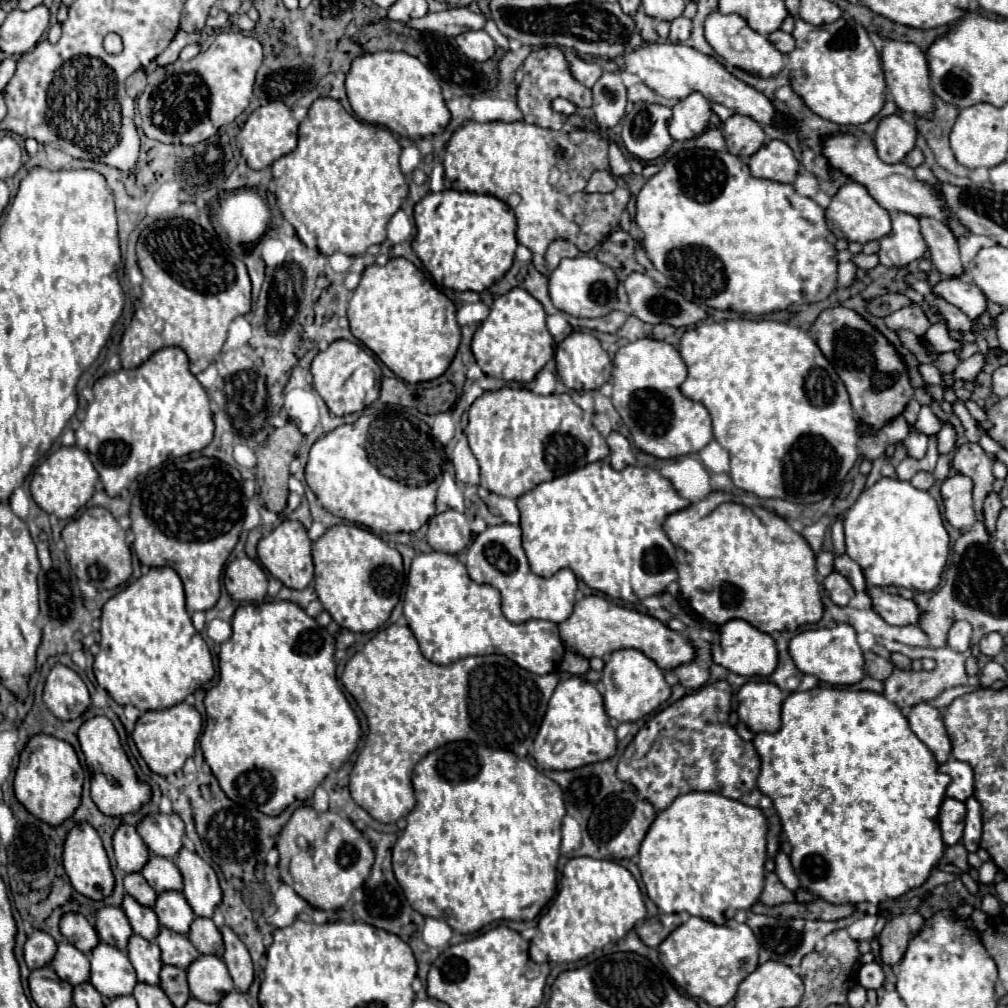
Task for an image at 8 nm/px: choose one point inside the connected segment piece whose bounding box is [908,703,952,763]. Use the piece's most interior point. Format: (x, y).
(925, 720)

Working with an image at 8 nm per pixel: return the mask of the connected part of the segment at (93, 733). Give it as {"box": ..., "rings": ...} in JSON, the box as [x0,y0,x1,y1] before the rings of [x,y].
{"box":[78,715,150,817],"rings":[[[98,715],[84,721],[78,731],[78,741],[86,757],[86,765],[90,769],[90,797],[104,815],[118,817],[118,815],[134,813],[140,809],[140,805],[144,805],[150,799],[150,787],[136,777],[134,767],[124,755],[118,733],[108,717]]]}

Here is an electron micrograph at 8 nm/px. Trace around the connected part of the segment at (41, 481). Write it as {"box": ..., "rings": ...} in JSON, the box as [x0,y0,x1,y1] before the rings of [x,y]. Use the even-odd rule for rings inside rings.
{"box":[30,447,98,519],"rings":[[[60,447],[34,469],[30,481],[30,493],[36,505],[46,513],[56,515],[58,519],[70,519],[78,513],[80,507],[88,503],[88,499],[94,493],[96,481],[98,481],[98,473],[90,463],[90,459],[86,457],[86,453],[82,453],[78,447]]]}

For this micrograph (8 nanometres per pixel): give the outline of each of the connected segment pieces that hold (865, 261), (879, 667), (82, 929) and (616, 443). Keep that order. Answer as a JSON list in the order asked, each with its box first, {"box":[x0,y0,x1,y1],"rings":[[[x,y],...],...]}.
[{"box":[852,253,878,271],"rings":[[[858,253],[858,255],[854,255],[852,261],[856,263],[856,267],[866,269],[866,271],[870,271],[870,269],[874,269],[874,267],[878,265],[878,257],[876,257],[876,255],[866,255],[866,253]]]},{"box":[864,651,894,681],"rings":[[[872,651],[864,653],[864,673],[866,673],[868,677],[878,679],[878,681],[884,681],[884,679],[892,673],[892,669],[894,669],[894,667],[892,667],[890,661],[878,657],[878,655],[872,653]]]},{"box":[60,913,98,953],"rings":[[[64,913],[60,919],[60,933],[82,953],[90,953],[90,949],[98,943],[96,929],[80,913]]]},{"box":[606,431,636,471],"rings":[[[612,431],[608,437],[606,437],[606,443],[610,447],[610,465],[620,471],[628,465],[636,465],[636,457],[634,457],[634,451],[632,451],[632,445],[630,441],[620,435],[618,431]]]}]

